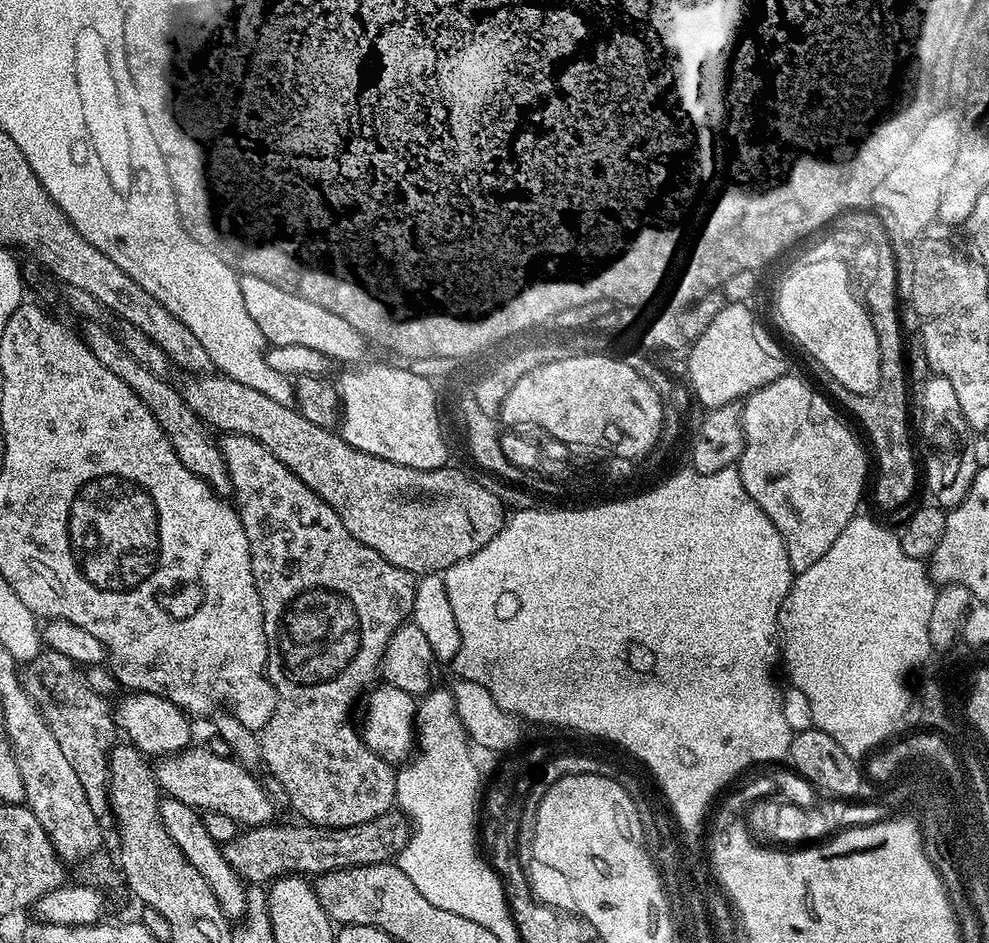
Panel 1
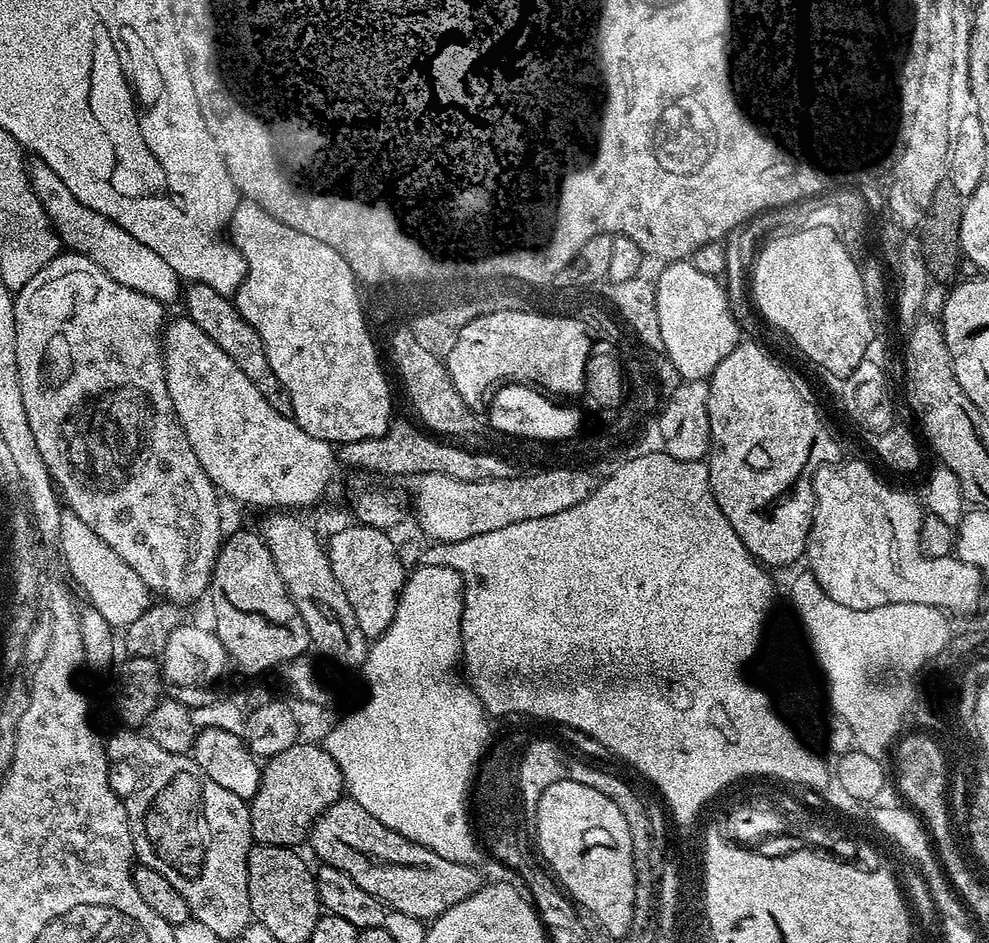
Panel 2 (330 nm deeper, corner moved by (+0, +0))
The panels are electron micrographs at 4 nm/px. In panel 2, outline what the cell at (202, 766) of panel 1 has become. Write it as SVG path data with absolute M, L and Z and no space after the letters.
M351 798L335 800L316 819L310 833L311 844L313 850L316 851L317 861L350 874L350 878L354 878L354 882L358 882L362 890L370 890L370 894L394 906L394 910L402 910L402 914L410 914L425 922L442 915L447 908L453 908L458 902L470 898L482 887L479 867L470 864L455 864L434 854L434 850L413 840L407 840L400 832L390 830L382 822L378 822L374 814L370 814L370 810L362 810L362 806L358 806L358 802Z

